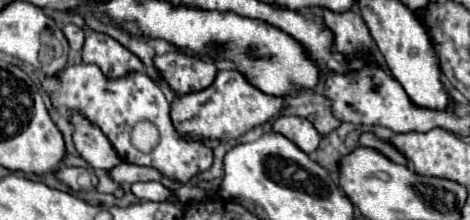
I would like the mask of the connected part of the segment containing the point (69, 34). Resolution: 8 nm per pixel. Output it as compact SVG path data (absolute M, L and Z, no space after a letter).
M70 23L70 25L64 27L64 35L66 35L68 43L70 43L70 49L74 49L74 51L82 49L82 45L84 45L84 31L80 27Z

